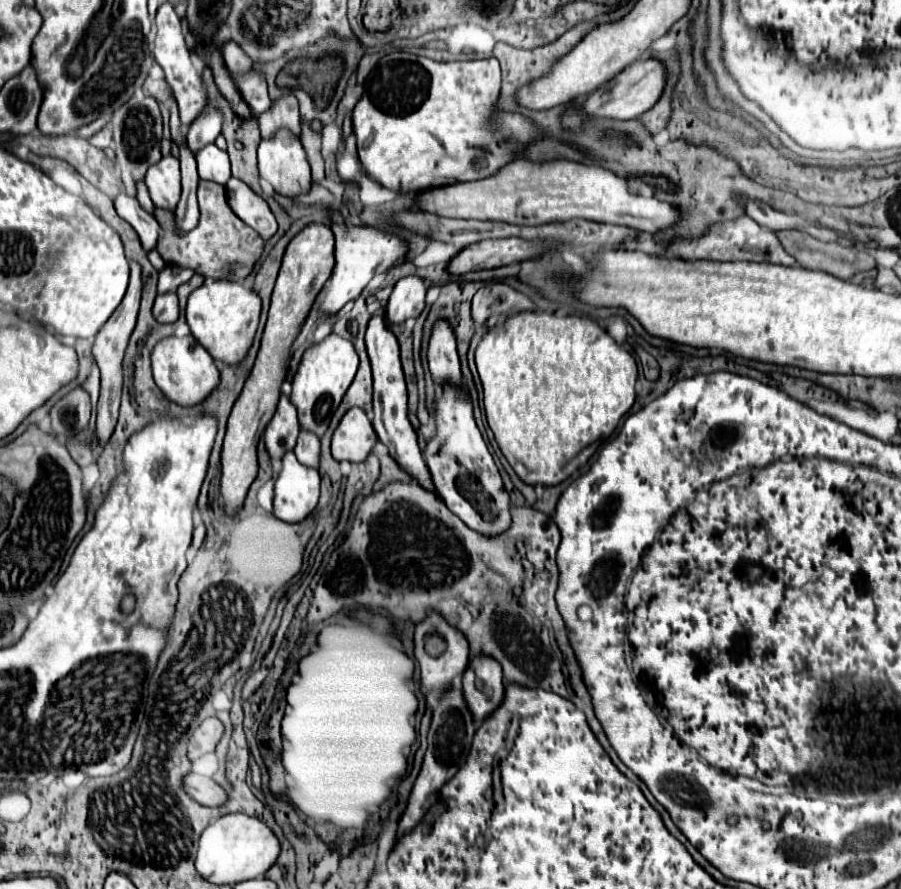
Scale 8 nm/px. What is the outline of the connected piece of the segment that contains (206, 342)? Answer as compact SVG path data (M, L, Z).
M209 279L191 293L185 313L193 337L211 353L211 357L219 359L221 363L235 365L247 357L247 351L253 345L259 325L261 299L239 283Z

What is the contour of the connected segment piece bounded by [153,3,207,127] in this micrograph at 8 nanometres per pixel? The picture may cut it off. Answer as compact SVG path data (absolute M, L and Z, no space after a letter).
M161 3L157 17L155 17L155 23L157 23L157 37L155 37L153 55L155 55L155 61L163 67L165 79L167 79L169 87L173 89L173 97L177 99L177 105L179 105L181 123L183 123L183 127L189 127L207 107L207 95L203 89L203 79L191 61L191 51L189 51L185 37L183 37L183 31L181 31L181 19L175 13L171 3Z

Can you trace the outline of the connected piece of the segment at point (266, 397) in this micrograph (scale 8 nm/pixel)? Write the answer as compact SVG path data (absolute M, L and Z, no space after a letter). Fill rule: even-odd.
M307 225L293 241L289 243L283 265L271 295L271 309L269 309L269 319L263 331L261 347L257 361L253 365L253 371L249 379L245 381L245 387L239 395L239 399L233 405L229 423L227 423L227 433L225 433L225 443L223 443L223 453L221 453L221 495L225 501L227 513L237 513L241 509L241 503L247 495L249 485L257 477L257 441L271 421L279 395L281 395L281 383L287 377L287 363L291 359L291 349L295 339L299 337L303 323L309 315L309 309L321 291L323 283L331 277L333 265L335 265L335 237L329 227L325 225Z

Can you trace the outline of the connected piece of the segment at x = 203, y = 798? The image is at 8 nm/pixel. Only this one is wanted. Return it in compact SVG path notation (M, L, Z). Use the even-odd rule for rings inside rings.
M191 773L185 779L185 789L195 801L199 801L207 807L219 807L219 805L227 803L225 789L221 785L217 785L213 779Z

